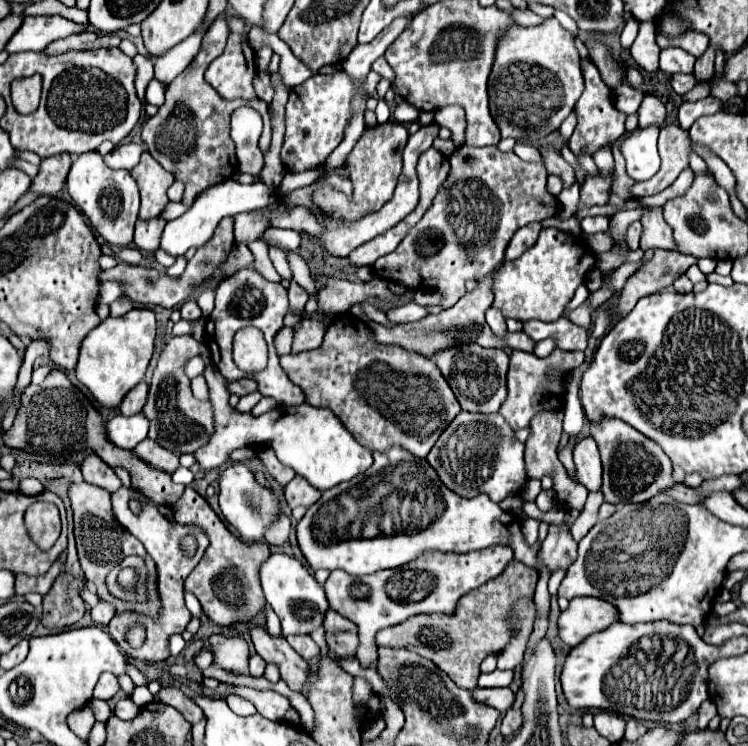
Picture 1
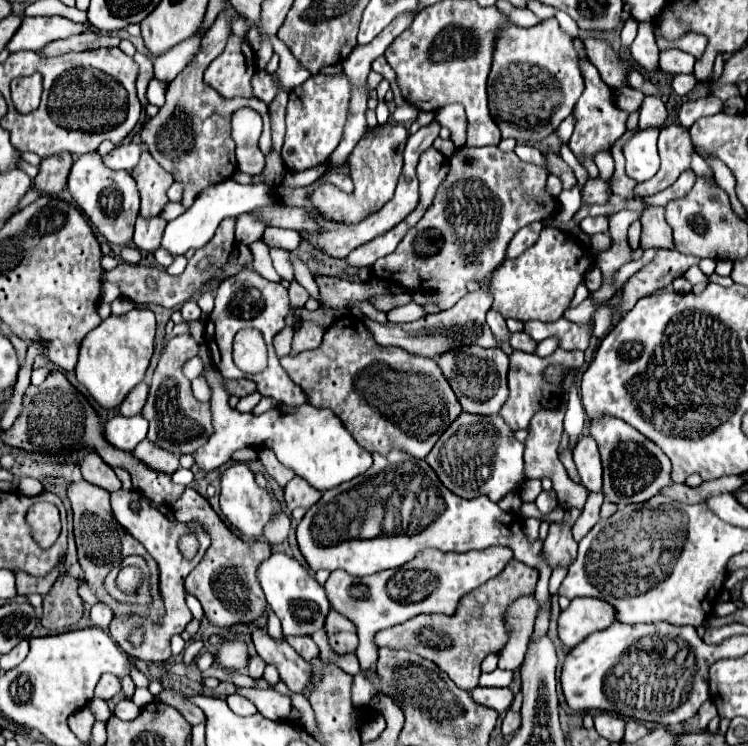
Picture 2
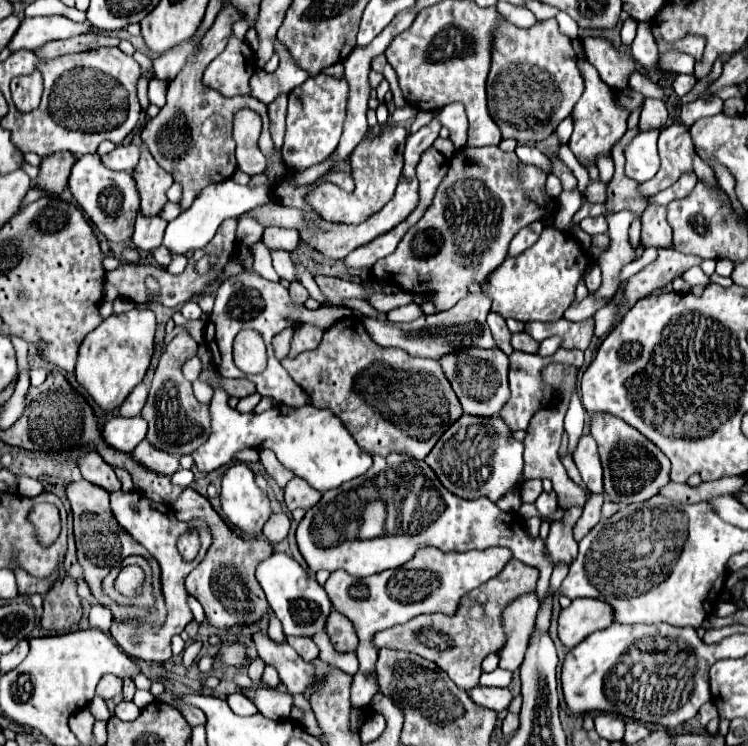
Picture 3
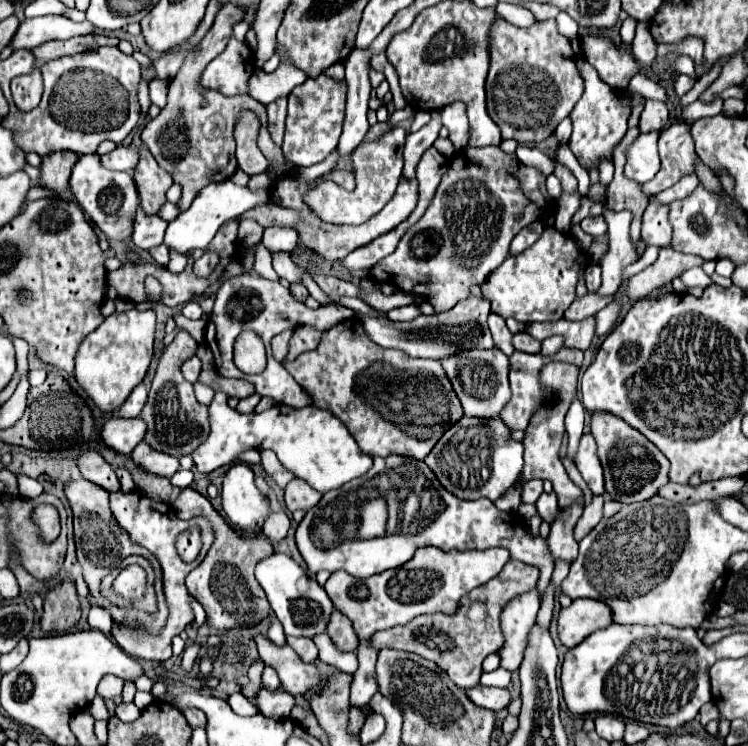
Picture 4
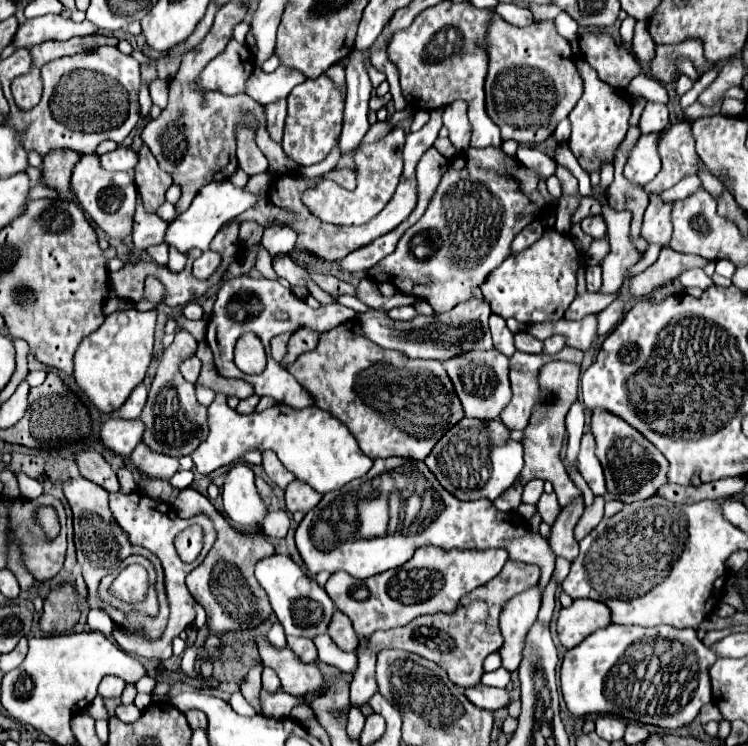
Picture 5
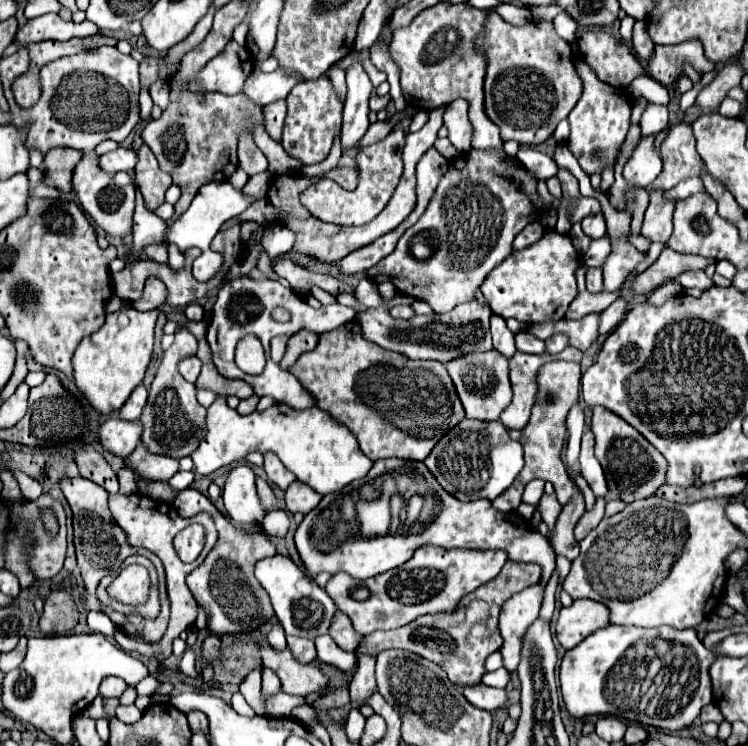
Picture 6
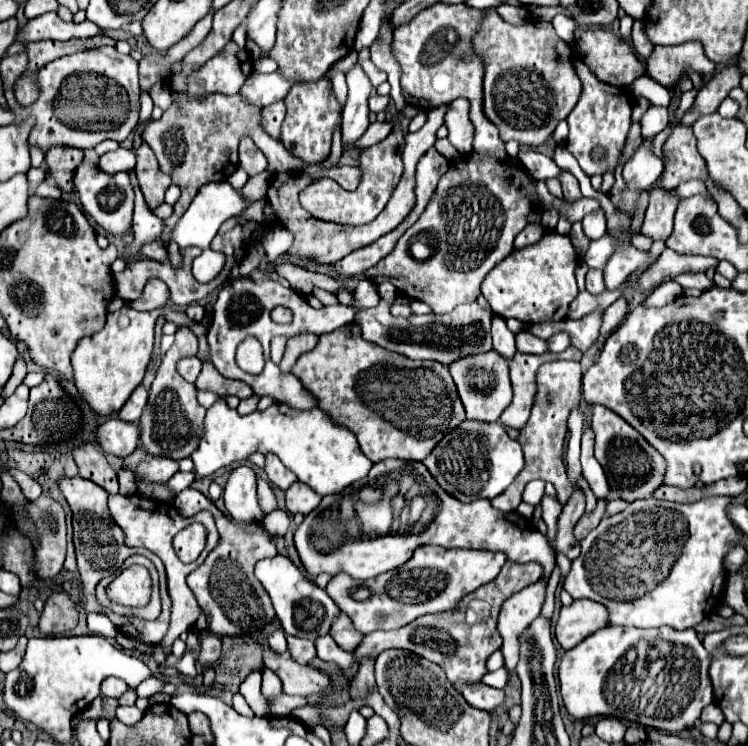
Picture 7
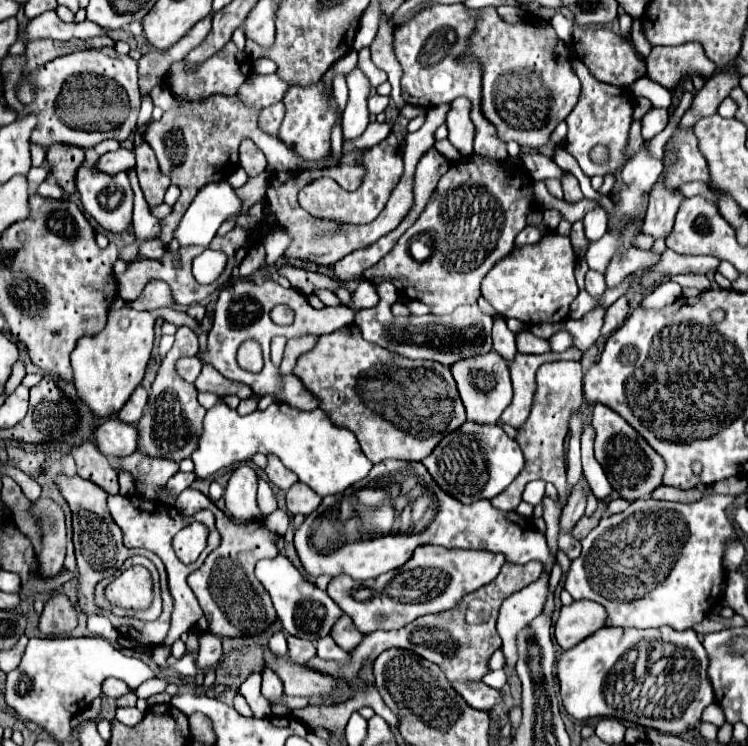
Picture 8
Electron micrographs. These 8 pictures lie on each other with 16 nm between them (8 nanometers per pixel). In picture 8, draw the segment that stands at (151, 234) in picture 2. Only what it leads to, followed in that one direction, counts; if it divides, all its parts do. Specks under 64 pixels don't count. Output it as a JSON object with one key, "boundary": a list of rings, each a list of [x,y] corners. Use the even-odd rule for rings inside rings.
{"boundary":[[[135,168],[130,169],[127,174],[134,192],[134,220],[132,220],[132,226],[134,226],[134,232],[136,232],[136,244],[138,244],[140,240],[158,238],[160,220],[154,218],[154,216],[150,214],[150,210],[148,210],[148,204],[146,204],[139,185]]]}

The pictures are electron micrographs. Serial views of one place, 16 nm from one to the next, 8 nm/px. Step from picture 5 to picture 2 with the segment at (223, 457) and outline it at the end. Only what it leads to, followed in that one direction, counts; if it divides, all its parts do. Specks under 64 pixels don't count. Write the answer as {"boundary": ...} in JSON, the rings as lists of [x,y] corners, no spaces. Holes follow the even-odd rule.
{"boundary":[[[214,368],[208,370],[208,384],[212,388],[212,436],[204,446],[200,446],[192,456],[196,466],[204,472],[220,468],[222,464],[232,460],[232,454],[242,448],[270,448],[276,458],[296,476],[302,476],[310,486],[320,492],[340,486],[360,474],[364,474],[372,466],[370,452],[364,452],[362,446],[352,438],[352,434],[344,428],[338,416],[332,410],[314,408],[312,404],[304,404],[298,408],[278,404],[272,410],[256,416],[256,414],[240,414],[238,410],[228,406],[228,392],[220,384],[222,376]]]}

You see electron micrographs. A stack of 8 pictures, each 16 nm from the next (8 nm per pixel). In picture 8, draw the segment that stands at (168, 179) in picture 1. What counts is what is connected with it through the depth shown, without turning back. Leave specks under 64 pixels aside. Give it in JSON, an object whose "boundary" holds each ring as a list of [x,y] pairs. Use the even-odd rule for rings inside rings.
{"boundary":[[[142,142],[134,150],[134,154],[136,154],[136,172],[138,172],[138,178],[140,178],[140,186],[144,190],[146,202],[150,206],[162,204],[164,192],[170,186],[168,176],[164,176],[160,172],[156,156],[154,156],[154,152],[152,152],[152,148],[150,148],[148,142]]]}

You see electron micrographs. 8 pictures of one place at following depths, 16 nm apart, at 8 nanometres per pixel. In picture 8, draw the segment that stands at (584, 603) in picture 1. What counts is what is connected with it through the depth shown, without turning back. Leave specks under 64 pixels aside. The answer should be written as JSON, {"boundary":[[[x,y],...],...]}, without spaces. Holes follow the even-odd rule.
{"boundary":[[[578,600],[562,606],[554,624],[554,638],[562,650],[568,650],[600,630],[606,624],[606,610],[602,604]]]}

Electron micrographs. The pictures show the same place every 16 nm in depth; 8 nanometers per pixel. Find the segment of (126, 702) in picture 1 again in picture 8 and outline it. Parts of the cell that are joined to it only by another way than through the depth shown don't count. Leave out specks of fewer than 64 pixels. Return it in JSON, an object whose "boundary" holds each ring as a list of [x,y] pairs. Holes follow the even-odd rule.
{"boundary":[[[124,707],[116,710],[116,720],[120,720],[126,726],[135,726],[144,717],[144,713],[140,712],[137,707]]]}

